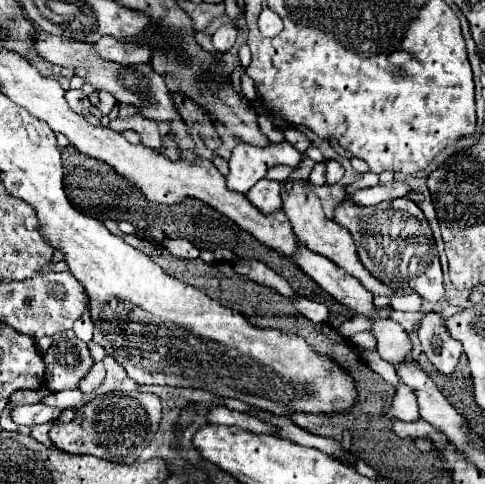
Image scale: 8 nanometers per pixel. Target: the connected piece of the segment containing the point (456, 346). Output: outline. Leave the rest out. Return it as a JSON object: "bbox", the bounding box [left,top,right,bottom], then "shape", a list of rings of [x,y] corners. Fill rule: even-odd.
{"bbox":[420,311,462,375],"shape":[[[436,311],[424,315],[420,329],[422,351],[430,359],[430,363],[444,375],[450,375],[456,369],[456,363],[462,355],[462,345],[450,337],[448,329],[444,329],[444,317]]]}

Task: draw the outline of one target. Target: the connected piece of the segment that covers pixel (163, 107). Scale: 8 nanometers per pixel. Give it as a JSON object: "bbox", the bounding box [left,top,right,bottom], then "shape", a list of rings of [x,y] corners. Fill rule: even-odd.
{"bbox":[34,33,194,159],"shape":[[[36,33],[34,39],[34,49],[38,51],[40,57],[44,57],[48,63],[64,67],[74,71],[74,75],[82,77],[84,81],[88,81],[92,87],[96,87],[98,91],[110,91],[115,99],[123,104],[136,105],[142,109],[142,115],[154,121],[172,121],[170,131],[174,133],[178,147],[180,147],[180,155],[192,159],[194,157],[194,143],[190,139],[190,129],[184,125],[184,121],[180,119],[180,115],[176,113],[176,109],[172,107],[172,101],[168,97],[168,87],[162,75],[158,75],[148,63],[142,65],[116,65],[114,61],[104,61],[102,57],[96,57],[96,49],[92,49],[94,43],[82,43],[82,41],[72,41],[66,37],[58,37],[58,35],[50,35],[50,33]]]}

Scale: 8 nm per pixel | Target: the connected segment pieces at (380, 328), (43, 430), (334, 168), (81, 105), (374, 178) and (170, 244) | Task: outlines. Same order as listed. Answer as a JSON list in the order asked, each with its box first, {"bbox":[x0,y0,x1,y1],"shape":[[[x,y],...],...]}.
[{"bbox":[372,317,412,365],"shape":[[[376,317],[372,333],[378,341],[376,347],[378,347],[380,357],[392,365],[396,361],[404,361],[404,357],[408,357],[408,353],[412,351],[412,343],[410,343],[406,331],[392,319],[378,319]]]},{"bbox":[30,425,52,447],"shape":[[[38,425],[38,427],[32,427],[32,433],[30,433],[30,435],[32,435],[36,441],[40,441],[42,445],[46,445],[46,447],[52,447],[48,431],[50,431],[50,425]]]},{"bbox":[324,161,344,185],"shape":[[[326,161],[324,165],[326,165],[326,183],[328,185],[334,185],[334,183],[338,183],[344,177],[344,169],[342,169],[340,163]]]},{"bbox":[66,89,91,114],"shape":[[[70,89],[66,91],[66,103],[72,111],[81,114],[84,109],[91,106],[91,102],[86,95],[82,95],[82,91],[79,89]]]},{"bbox":[346,172,379,195],"shape":[[[367,172],[362,175],[362,177],[356,181],[353,185],[346,187],[346,192],[348,195],[354,194],[358,190],[373,187],[379,182],[379,175],[372,172]]]},{"bbox":[162,239,200,259],"shape":[[[164,239],[162,245],[174,255],[174,257],[182,257],[182,259],[196,259],[200,255],[200,251],[186,239]]]}]

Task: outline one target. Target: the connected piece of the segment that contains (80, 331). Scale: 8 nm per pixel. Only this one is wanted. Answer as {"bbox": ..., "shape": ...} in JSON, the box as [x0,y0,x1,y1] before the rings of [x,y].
{"bbox":[72,301,94,341],"shape":[[[88,301],[88,305],[86,305],[82,317],[76,321],[76,325],[74,325],[72,329],[74,329],[74,333],[76,333],[82,341],[90,341],[90,339],[92,339],[92,329],[94,329],[94,325],[92,325],[92,319],[90,319],[90,301]]]}

